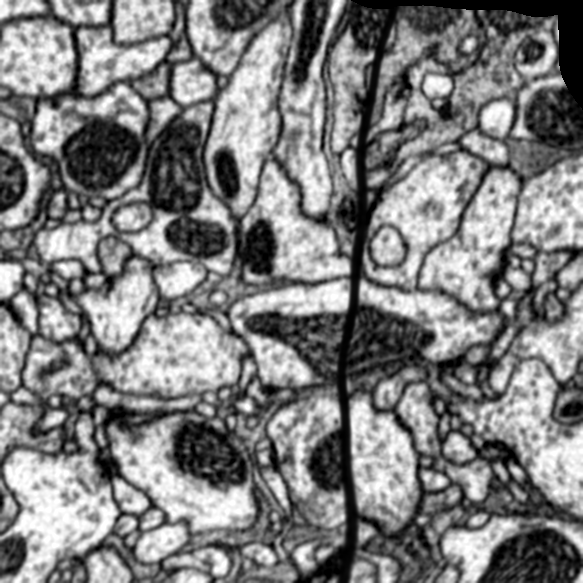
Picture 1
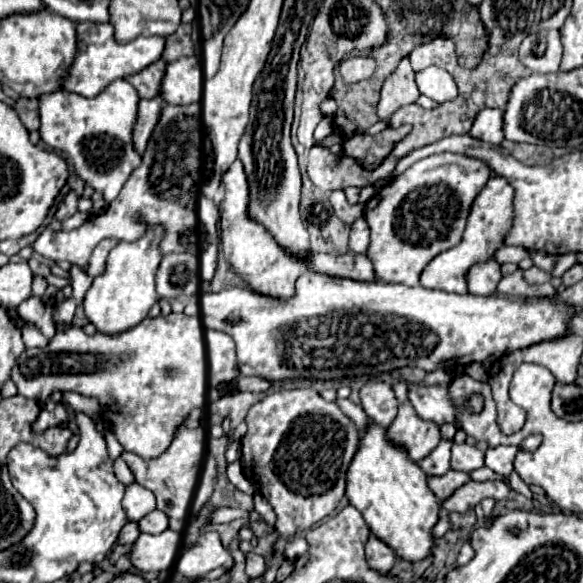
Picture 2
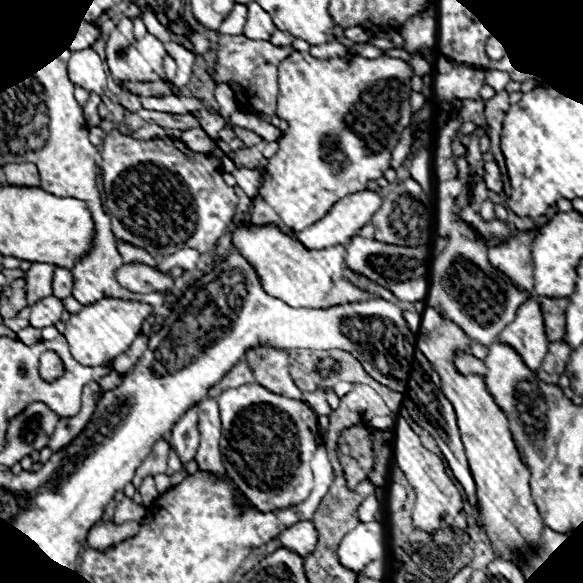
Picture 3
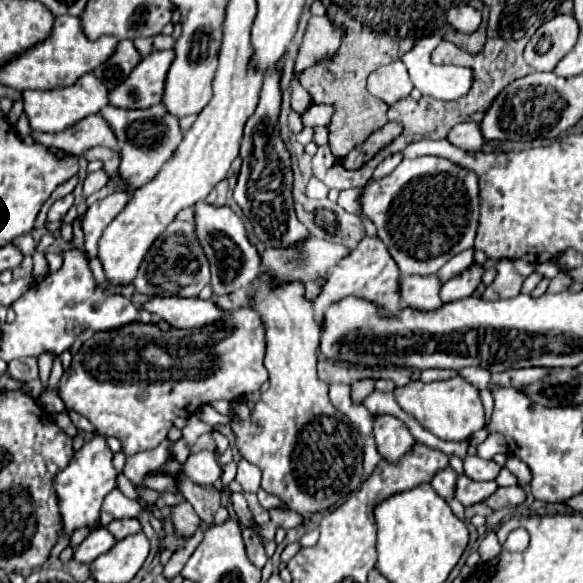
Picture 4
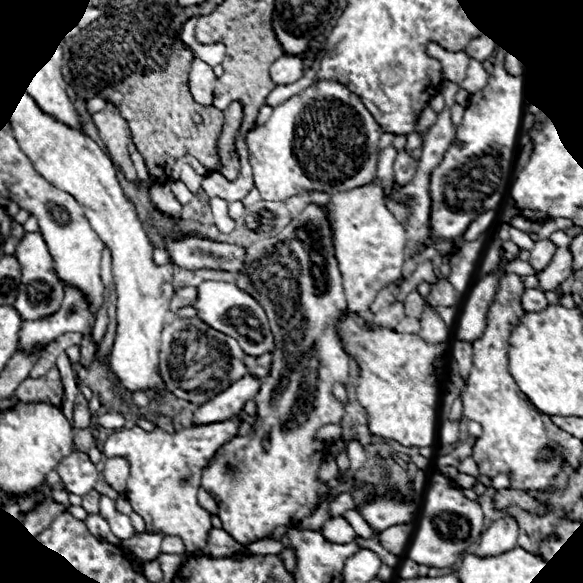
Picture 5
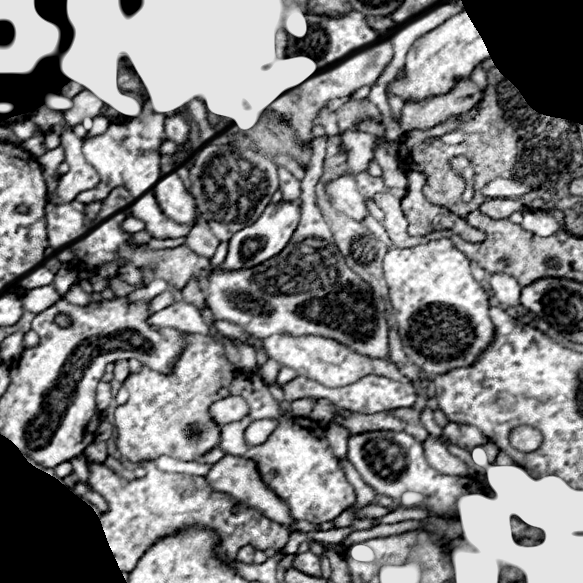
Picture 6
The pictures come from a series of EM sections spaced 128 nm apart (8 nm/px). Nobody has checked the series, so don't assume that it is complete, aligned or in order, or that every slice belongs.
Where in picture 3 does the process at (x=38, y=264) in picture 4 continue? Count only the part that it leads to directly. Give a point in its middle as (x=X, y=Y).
(x=444, y=166)

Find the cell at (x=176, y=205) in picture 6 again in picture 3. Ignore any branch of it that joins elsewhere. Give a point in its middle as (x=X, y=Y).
(x=353, y=211)

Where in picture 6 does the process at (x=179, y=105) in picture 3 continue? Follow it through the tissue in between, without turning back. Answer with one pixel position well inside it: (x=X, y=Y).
(x=182, y=317)

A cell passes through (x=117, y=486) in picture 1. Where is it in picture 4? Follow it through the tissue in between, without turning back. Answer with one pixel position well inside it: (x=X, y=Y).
(x=116, y=507)

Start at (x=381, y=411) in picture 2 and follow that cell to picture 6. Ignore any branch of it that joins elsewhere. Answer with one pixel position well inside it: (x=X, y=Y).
(x=238, y=478)

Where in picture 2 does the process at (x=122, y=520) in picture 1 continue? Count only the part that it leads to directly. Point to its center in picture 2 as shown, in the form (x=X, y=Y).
(x=130, y=533)

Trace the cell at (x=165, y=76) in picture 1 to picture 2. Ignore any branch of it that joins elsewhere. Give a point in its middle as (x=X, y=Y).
(x=146, y=84)

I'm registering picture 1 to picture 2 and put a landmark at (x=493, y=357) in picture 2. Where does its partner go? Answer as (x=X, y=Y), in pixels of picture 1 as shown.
(x=489, y=357)

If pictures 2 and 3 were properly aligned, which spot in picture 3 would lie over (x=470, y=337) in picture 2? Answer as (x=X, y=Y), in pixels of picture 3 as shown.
(x=140, y=398)

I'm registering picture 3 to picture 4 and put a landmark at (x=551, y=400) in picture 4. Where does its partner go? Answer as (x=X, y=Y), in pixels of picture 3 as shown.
(x=43, y=411)

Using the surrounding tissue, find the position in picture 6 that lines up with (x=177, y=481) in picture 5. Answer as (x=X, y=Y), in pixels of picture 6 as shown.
(x=118, y=165)

